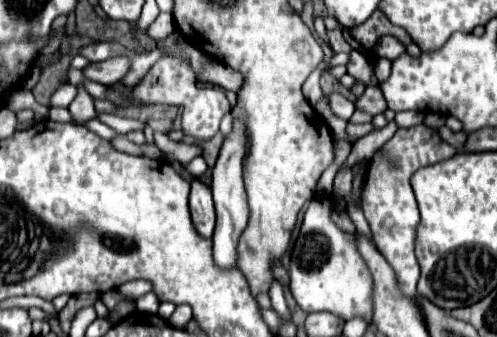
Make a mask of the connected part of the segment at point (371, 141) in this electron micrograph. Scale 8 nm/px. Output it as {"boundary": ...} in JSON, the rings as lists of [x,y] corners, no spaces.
{"boundary":[[[394,120],[385,127],[358,139],[351,147],[350,155],[342,166],[352,168],[360,161],[370,160],[374,152],[382,147],[398,130]]]}

